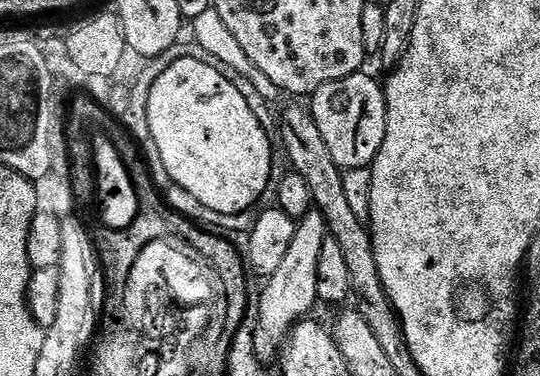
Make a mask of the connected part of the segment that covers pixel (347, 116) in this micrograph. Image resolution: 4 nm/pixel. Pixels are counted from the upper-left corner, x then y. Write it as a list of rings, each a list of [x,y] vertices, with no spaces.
[[[366,72],[348,74],[345,78],[336,78],[333,82],[323,84],[311,95],[311,111],[319,133],[327,146],[327,152],[331,154],[331,160],[342,171],[361,170],[372,167],[378,154],[383,148],[383,140],[387,132],[387,104],[385,103],[385,91],[382,83],[376,82]]]

